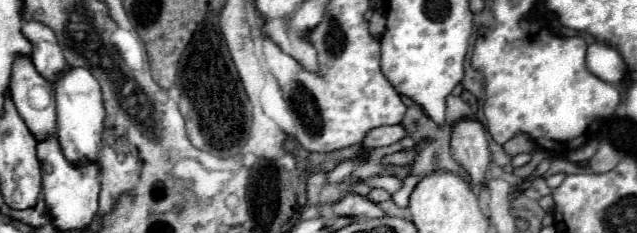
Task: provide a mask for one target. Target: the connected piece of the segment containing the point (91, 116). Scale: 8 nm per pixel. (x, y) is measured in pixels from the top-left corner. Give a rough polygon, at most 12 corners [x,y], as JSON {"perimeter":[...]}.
{"perimeter":[[85,68],[53,82],[59,144],[69,162],[101,148],[105,108]]}

